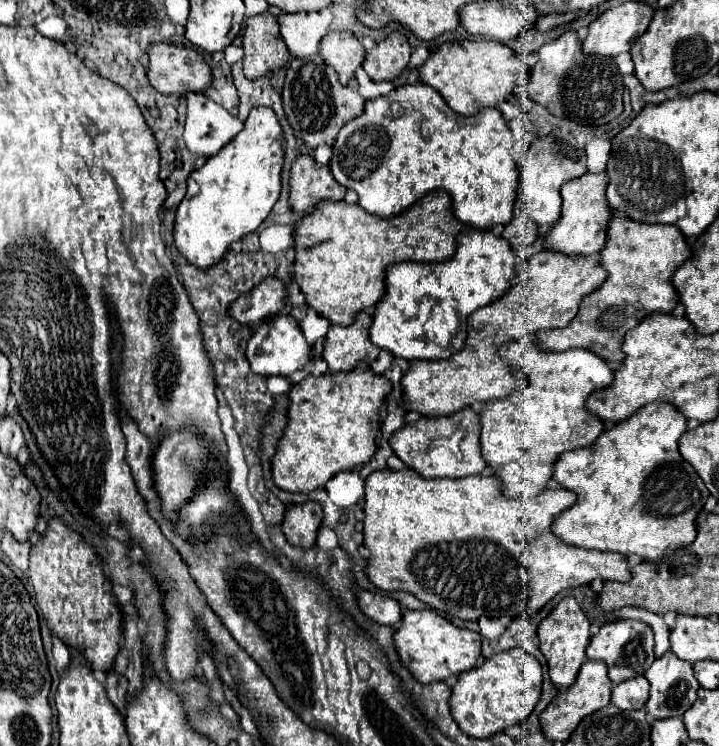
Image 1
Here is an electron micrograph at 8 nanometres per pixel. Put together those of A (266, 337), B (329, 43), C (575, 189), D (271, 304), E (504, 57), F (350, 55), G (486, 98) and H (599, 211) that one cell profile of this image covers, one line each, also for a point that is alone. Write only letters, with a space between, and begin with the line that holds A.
A
B F
C H
D
E G

